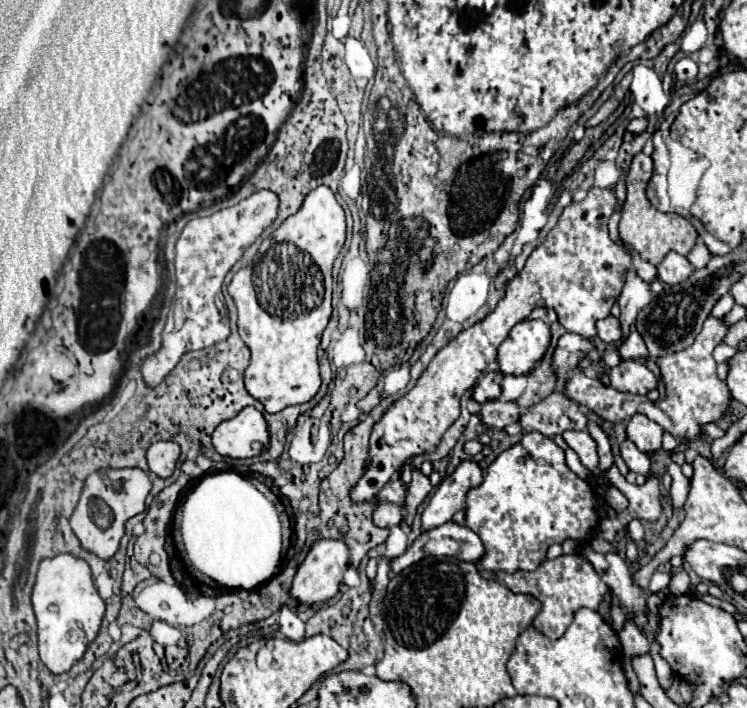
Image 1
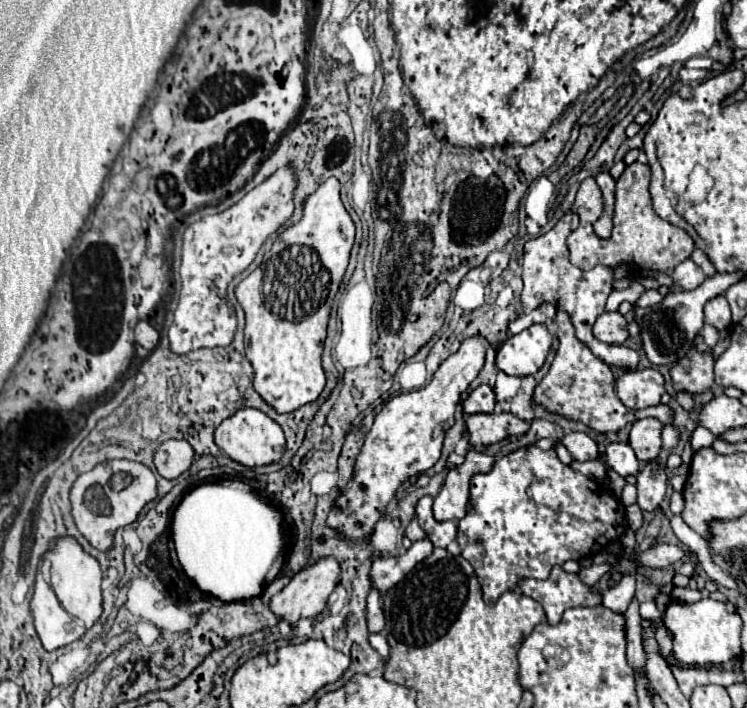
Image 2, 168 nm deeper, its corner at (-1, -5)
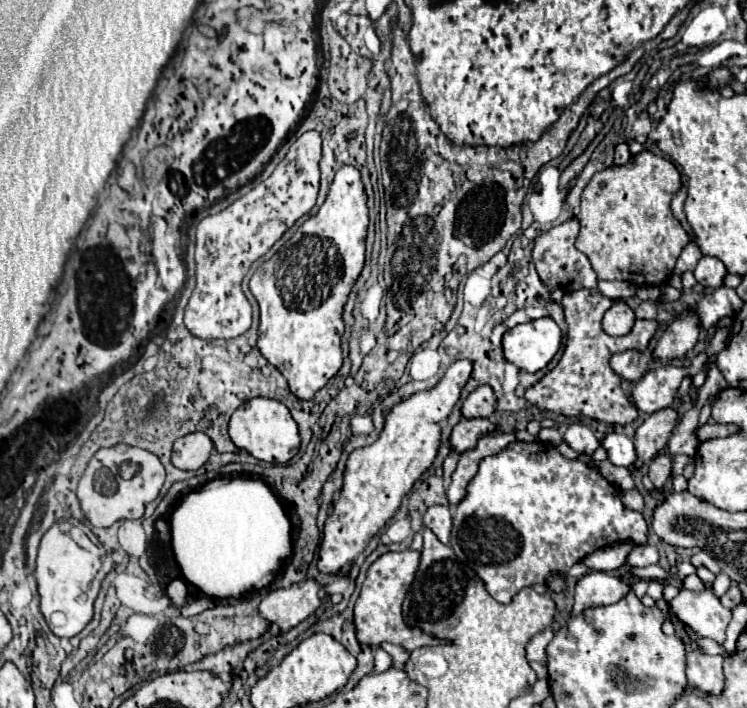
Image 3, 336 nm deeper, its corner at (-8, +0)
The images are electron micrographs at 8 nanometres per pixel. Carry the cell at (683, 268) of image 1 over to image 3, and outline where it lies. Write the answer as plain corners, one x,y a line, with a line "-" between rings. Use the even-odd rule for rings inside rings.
702,256
696,270
696,280
702,284
702,286
710,286
710,288
720,288
724,284
724,276
728,274
726,266
718,260
718,258
712,258
712,256

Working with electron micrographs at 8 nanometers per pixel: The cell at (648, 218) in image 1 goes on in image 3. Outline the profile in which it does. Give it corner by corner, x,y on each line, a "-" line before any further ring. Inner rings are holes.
648,150
634,154
624,166
610,166
592,176
592,180
584,188
580,214
576,216
580,222
576,248
588,256
598,280
624,280
634,286
642,284
660,286
670,278
682,248
692,241
692,237
686,234
686,230
672,216
670,210
670,202
680,188
682,180
678,168
670,160
656,156

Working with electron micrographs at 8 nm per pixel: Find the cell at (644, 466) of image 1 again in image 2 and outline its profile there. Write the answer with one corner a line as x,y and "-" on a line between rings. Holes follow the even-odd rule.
611,443
607,447
605,457
607,457
607,463
611,465
611,469
617,471
621,477
639,473
639,461
629,443

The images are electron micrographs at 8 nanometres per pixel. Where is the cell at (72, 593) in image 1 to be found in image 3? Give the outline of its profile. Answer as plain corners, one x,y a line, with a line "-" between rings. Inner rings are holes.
58,520
42,536
36,558
36,584
40,594
40,610
50,630
60,638
76,636
92,620
92,604
98,596
100,582
114,568
110,552
98,536
80,520

